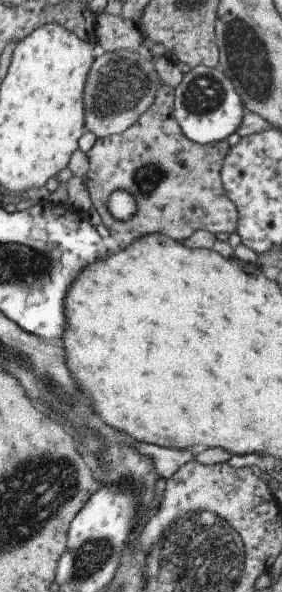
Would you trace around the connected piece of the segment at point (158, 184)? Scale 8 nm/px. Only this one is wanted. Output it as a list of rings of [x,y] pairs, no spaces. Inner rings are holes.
[[[163,84],[157,91],[155,100],[135,124],[122,133],[98,138],[93,148],[86,154],[90,161],[88,177],[85,184],[89,185],[92,206],[99,212],[103,226],[107,228],[121,249],[132,240],[149,233],[159,233],[176,241],[185,241],[194,231],[206,229],[214,234],[236,230],[238,210],[229,198],[220,177],[223,159],[230,151],[227,141],[200,145],[193,143],[182,132],[180,124],[174,117],[174,88]],[[114,190],[130,190],[139,203],[137,214],[129,222],[115,220],[107,210],[107,197]]]

